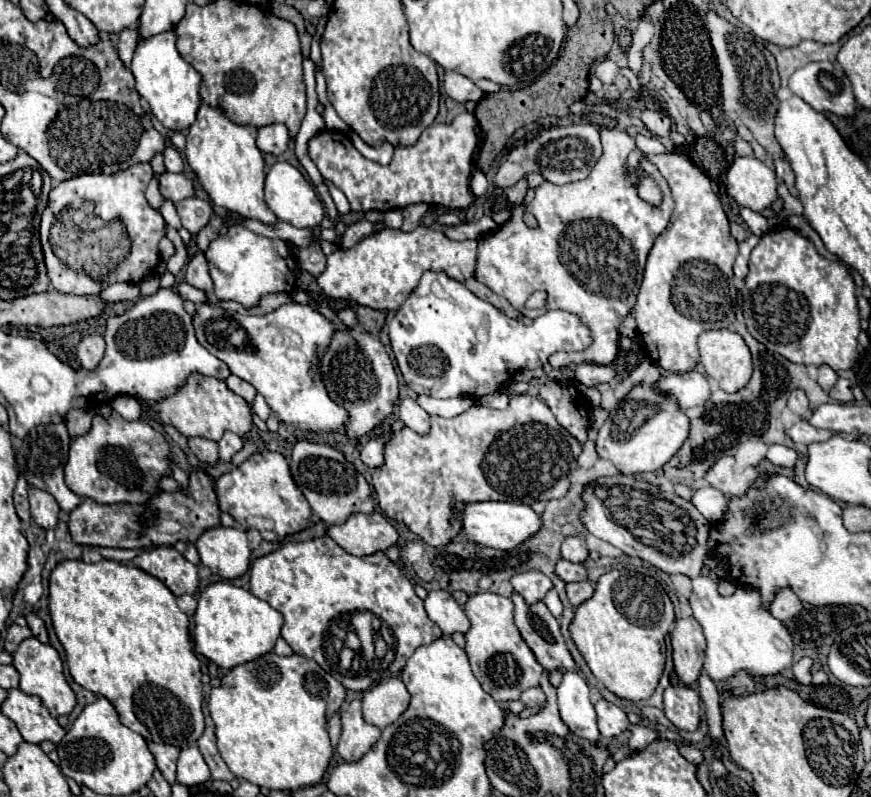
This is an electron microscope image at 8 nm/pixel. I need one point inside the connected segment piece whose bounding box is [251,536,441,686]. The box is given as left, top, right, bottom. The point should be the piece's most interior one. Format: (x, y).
(310, 583)

